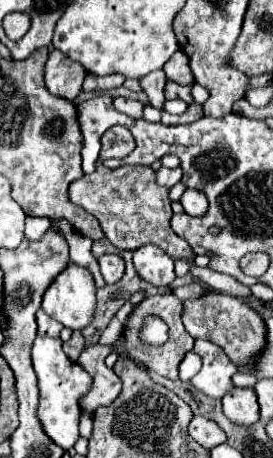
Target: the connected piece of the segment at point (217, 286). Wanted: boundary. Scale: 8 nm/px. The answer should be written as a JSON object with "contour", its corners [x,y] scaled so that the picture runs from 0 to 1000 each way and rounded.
{"contour":[[[363,358],[341,380],[311,380],[304,389],[260,397],[260,406],[253,406],[260,441],[289,445],[304,459],[341,467],[363,480],[385,520],[436,546],[487,550],[509,537],[568,533],[590,546],[604,546],[634,568],[685,568],[700,576],[692,594],[714,611],[751,616],[758,624],[773,624],[795,638],[905,651],[912,629],[875,620],[861,607],[795,598],[773,585],[714,581],[707,546],[619,493],[619,476],[634,463],[626,463],[626,437],[612,424],[619,424],[619,415],[568,397],[568,376],[546,362],[436,362],[436,367],[407,371],[407,367],[385,367]]]}

